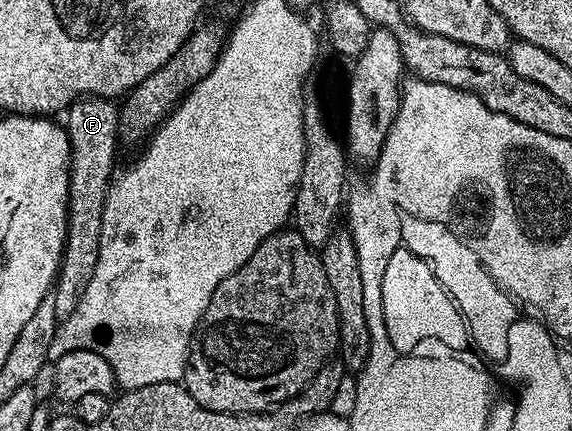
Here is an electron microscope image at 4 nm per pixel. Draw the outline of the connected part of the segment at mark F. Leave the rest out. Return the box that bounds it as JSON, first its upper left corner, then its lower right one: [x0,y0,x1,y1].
[51,96,121,322]

